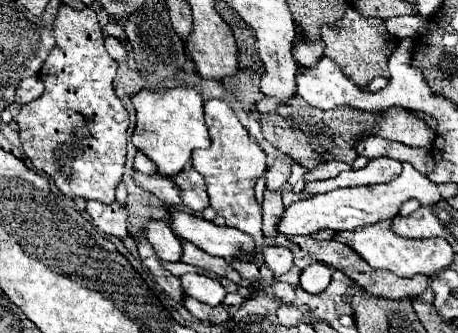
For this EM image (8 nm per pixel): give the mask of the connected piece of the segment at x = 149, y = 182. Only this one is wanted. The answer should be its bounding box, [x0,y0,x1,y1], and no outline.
[133,171,181,205]

